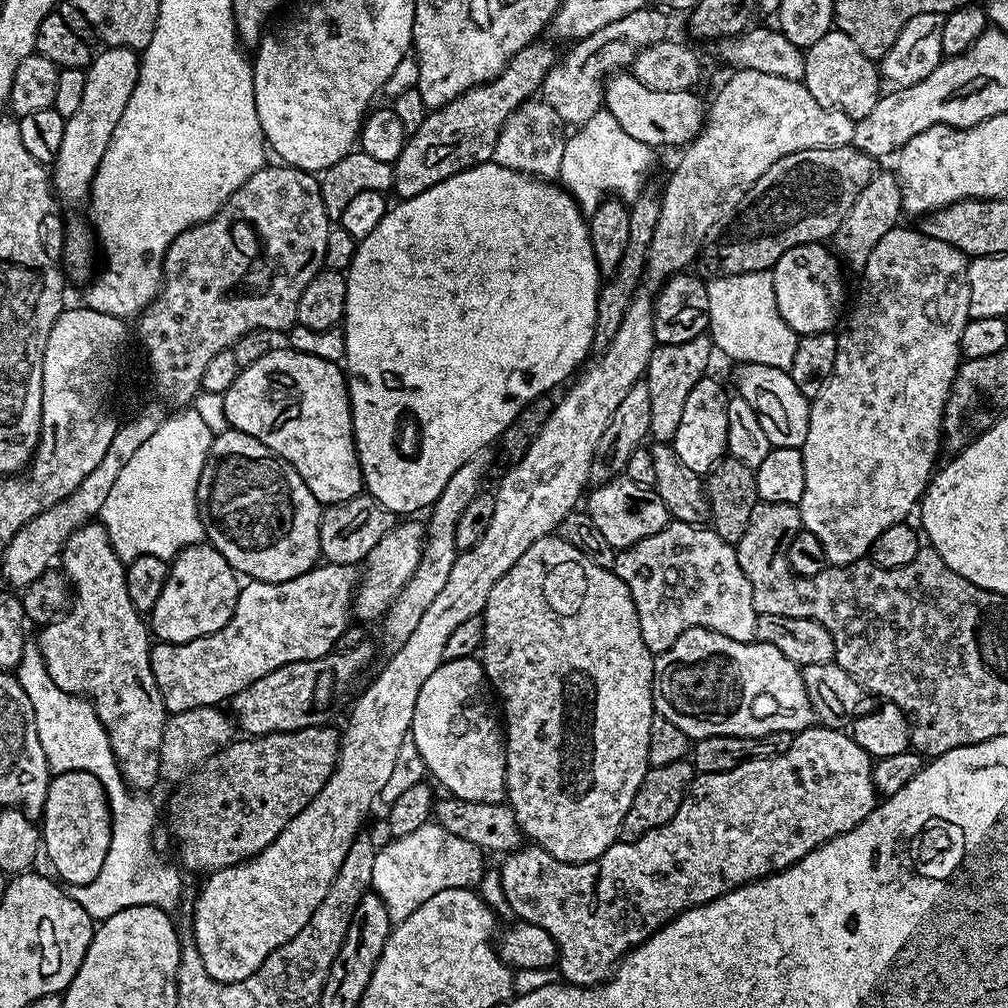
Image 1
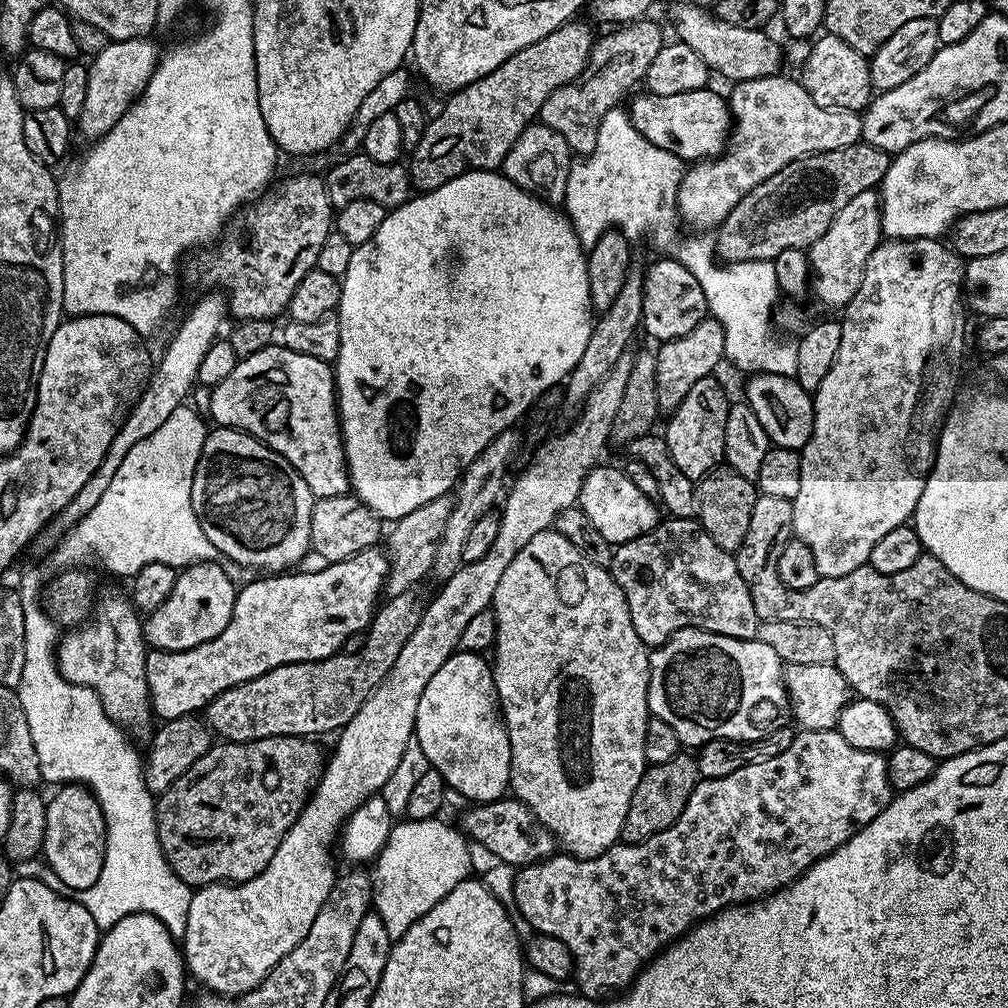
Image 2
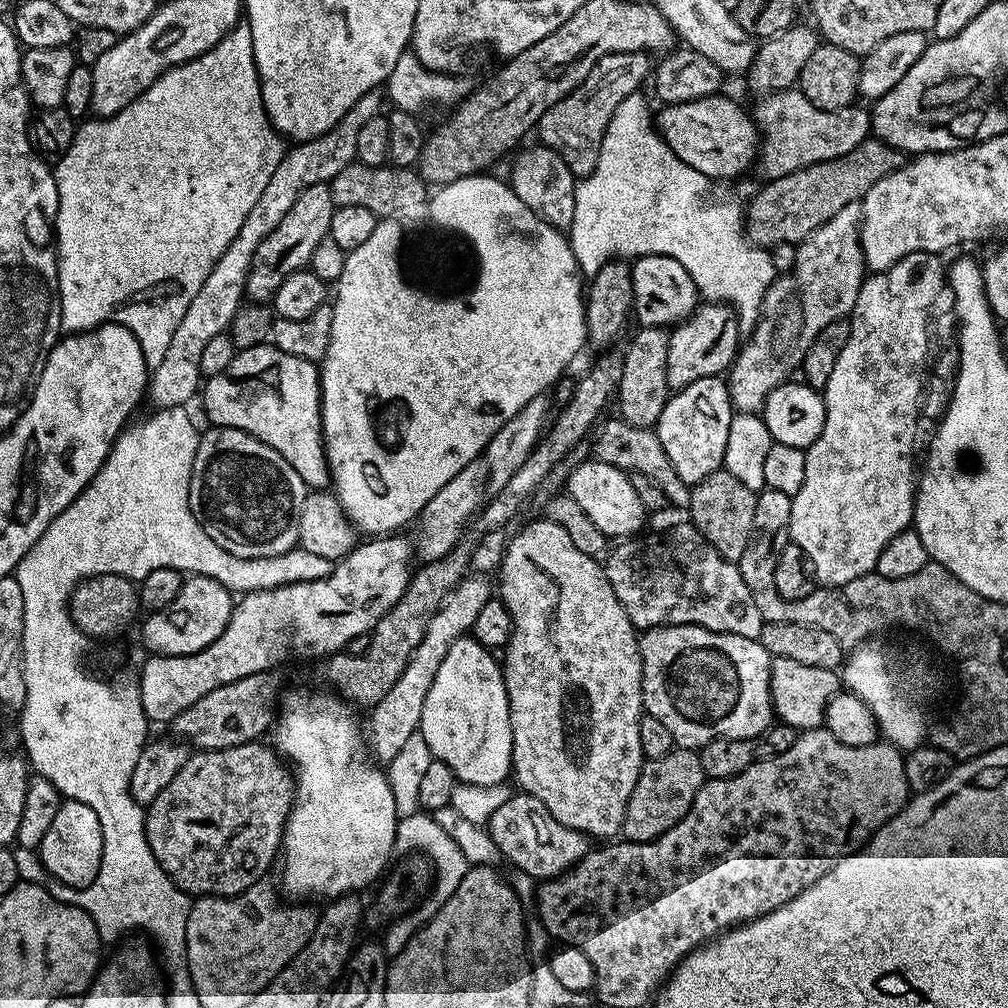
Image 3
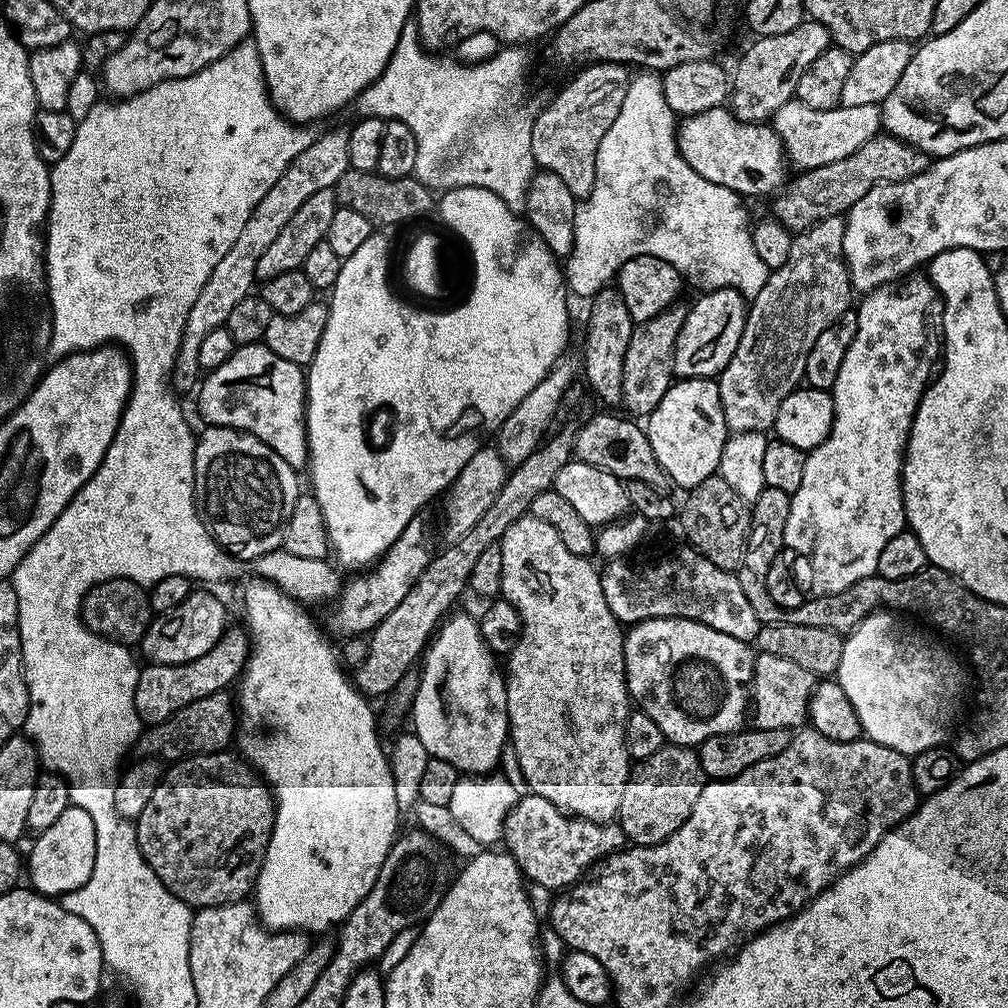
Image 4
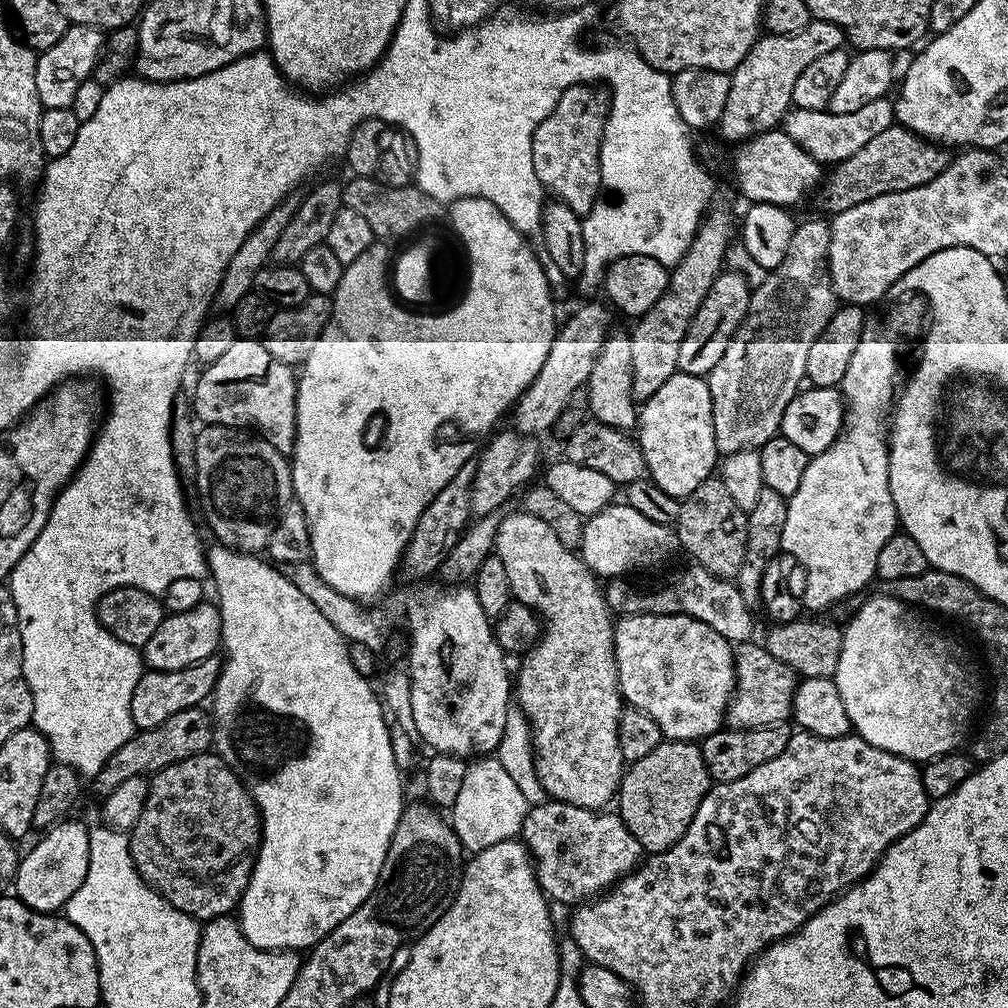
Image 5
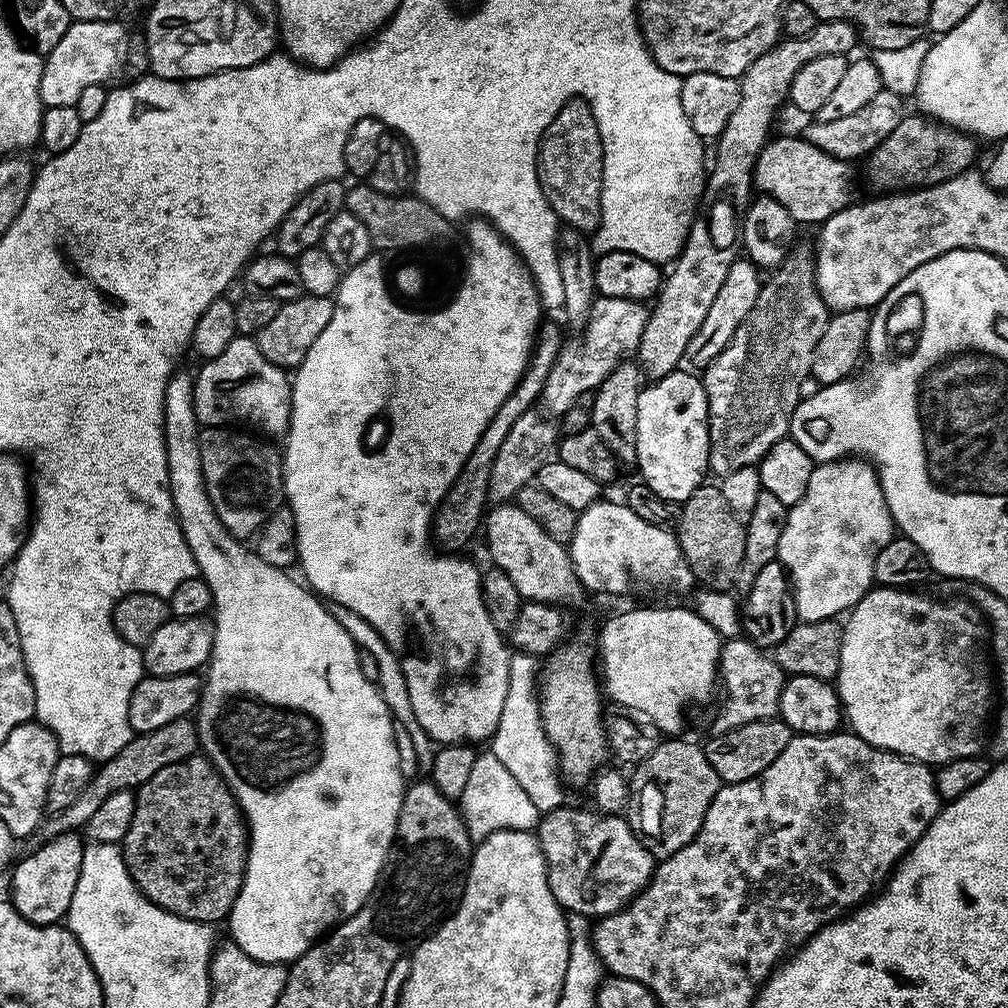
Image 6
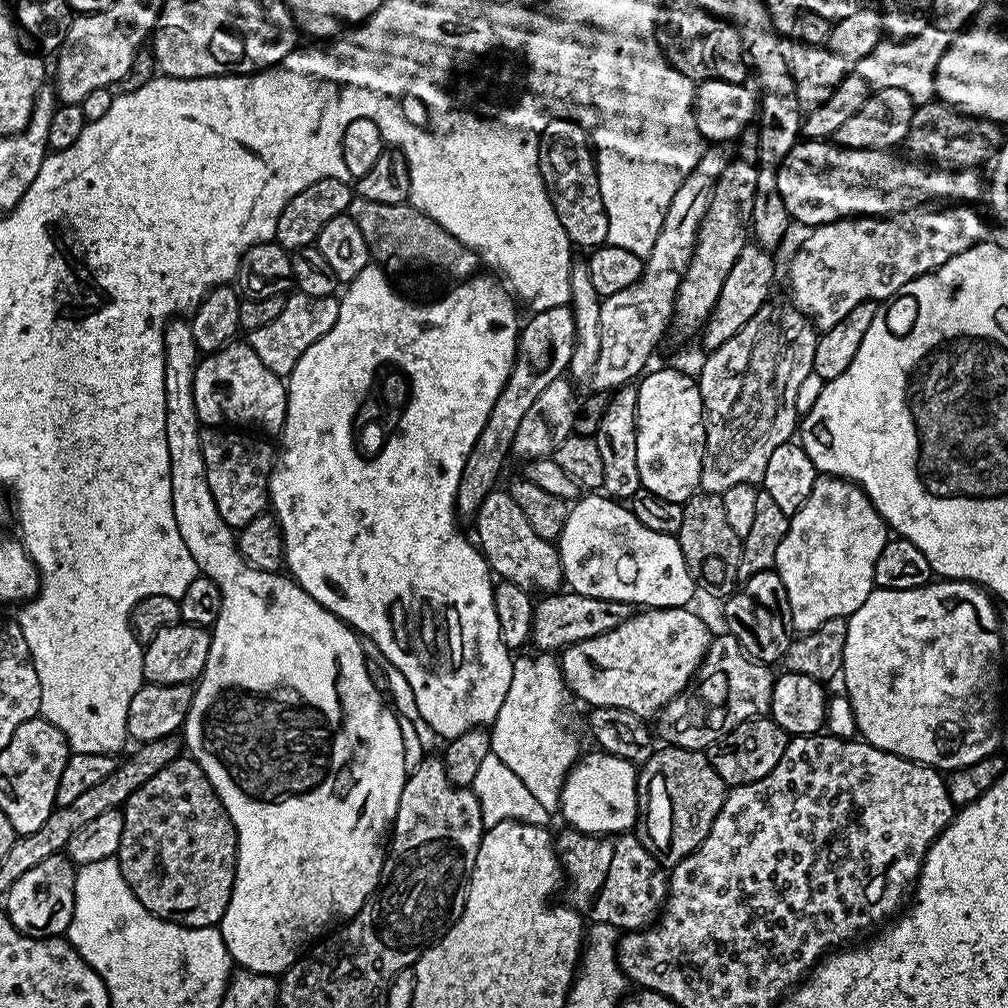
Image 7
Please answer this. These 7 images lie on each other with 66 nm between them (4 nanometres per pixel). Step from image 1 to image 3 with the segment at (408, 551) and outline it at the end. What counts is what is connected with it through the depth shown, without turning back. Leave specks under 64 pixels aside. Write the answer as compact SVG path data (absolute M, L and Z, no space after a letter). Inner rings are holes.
M477 458L454 474L454 478L450 478L450 482L446 482L446 486L442 486L442 490L438 490L430 502L426 502L414 524L414 528L420 531L420 541L417 539L414 544L414 556L420 564L434 562L455 547L470 521L480 511L480 495L485 495L487 483L488 467L483 459Z

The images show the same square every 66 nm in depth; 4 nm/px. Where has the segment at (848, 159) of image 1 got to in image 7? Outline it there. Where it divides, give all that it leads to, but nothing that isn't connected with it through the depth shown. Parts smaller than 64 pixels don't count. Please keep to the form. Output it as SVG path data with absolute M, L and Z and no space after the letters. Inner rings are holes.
M924 102L912 109L912 125L908 131L906 148L913 152L913 157L924 162L931 162L936 166L943 166L949 170L958 168L979 169L980 164L987 165L996 155L1001 144L1005 143L1006 136L1003 136L1001 125L995 120L985 120L978 116L968 116L959 108L943 102Z

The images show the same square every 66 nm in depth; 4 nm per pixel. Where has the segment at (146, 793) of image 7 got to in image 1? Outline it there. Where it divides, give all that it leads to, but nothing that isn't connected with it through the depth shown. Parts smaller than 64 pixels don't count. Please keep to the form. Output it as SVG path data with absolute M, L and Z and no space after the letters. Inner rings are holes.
M332 726L303 728L297 732L271 732L269 736L240 739L227 744L218 754L214 754L214 758L210 758L206 763L201 764L192 775L187 776L171 789L172 797L168 800L168 827L166 828L174 844L180 847L181 862L192 872L211 874L235 864L242 864L245 860L251 860L253 856L257 856L262 850L266 850L266 846L270 846L270 842L274 842L274 838L278 838L278 834L282 834L282 830L286 830L288 823L298 814L302 814L302 810L318 795L322 790L322 786L326 786L330 774L336 769L337 762L340 761L340 741L342 736L339 731L335 732Z

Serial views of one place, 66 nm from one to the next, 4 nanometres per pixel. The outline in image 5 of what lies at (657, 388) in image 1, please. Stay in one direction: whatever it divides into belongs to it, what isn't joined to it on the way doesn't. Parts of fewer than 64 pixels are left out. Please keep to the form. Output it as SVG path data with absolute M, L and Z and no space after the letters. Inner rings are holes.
M725 270L720 273L714 286L710 288L710 294L698 308L694 322L690 322L690 330L686 330L686 338L682 338L682 350L678 350L679 371L691 376L707 377L708 372L714 370L718 362L722 362L722 354L726 354L726 346L730 346L734 334L746 318L751 297L752 288L741 272Z

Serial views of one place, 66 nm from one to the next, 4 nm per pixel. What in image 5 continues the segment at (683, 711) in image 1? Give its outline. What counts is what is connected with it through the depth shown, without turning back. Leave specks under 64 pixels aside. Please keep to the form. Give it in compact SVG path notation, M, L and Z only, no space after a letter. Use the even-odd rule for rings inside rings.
M642 614L641 616L621 615L615 621L614 646L616 647L616 665L618 666L618 682L620 683L620 695L631 707L642 710L658 722L665 737L669 740L703 741L705 736L721 731L726 720L728 704L732 701L732 693L736 690L736 657L733 645L718 630L714 630L706 622L696 620L692 616L655 616L654 614Z

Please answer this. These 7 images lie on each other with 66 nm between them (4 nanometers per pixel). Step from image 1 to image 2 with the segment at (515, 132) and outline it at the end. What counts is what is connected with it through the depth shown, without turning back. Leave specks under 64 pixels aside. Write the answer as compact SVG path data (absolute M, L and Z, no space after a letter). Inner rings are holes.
M533 122L526 130L522 130L518 142L514 142L510 154L506 154L502 175L538 199L560 206L565 203L568 195L568 179L573 163L574 153L566 140L543 122Z

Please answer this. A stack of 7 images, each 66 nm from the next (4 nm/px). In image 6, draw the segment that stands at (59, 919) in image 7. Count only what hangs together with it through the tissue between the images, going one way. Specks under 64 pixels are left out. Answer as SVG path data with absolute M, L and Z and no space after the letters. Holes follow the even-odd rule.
M69 834L45 841L39 845L41 848L30 853L21 864L19 861L11 869L12 897L10 897L10 903L18 910L18 914L22 918L35 921L36 912L52 912L55 910L56 904L67 905L70 885L73 883L74 877L82 874L82 858L86 844L83 839L80 841L78 837L79 835Z

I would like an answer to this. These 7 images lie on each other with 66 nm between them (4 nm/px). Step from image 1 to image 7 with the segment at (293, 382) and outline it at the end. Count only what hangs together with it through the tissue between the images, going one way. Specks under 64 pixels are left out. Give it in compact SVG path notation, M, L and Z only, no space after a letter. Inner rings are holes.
M233 342L205 355L194 374L194 406L204 426L253 424L264 432L283 433L288 389L274 370L262 366L258 354L246 342Z

